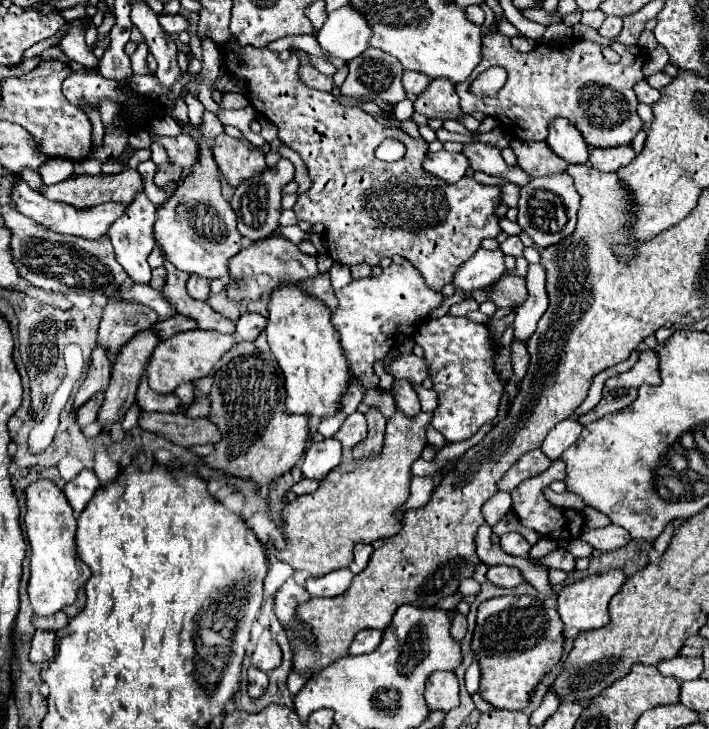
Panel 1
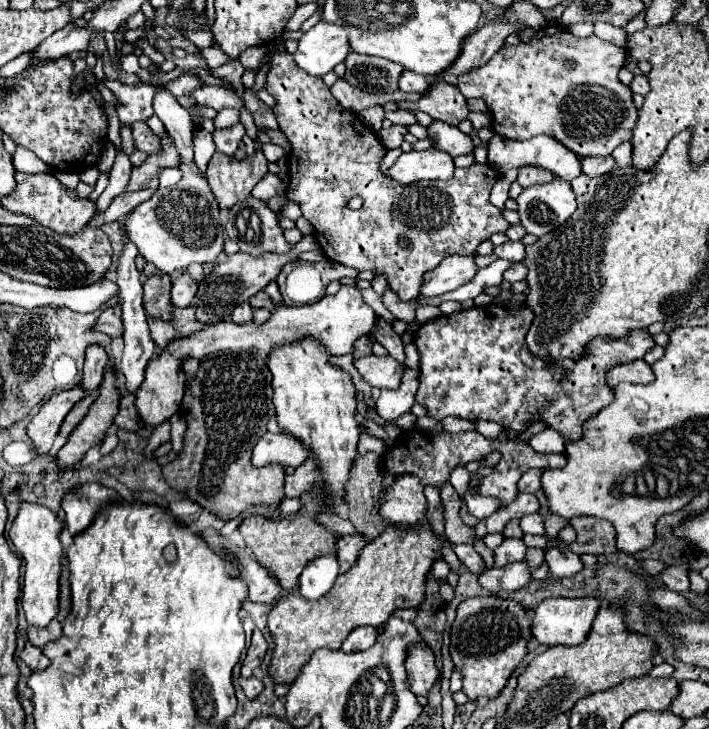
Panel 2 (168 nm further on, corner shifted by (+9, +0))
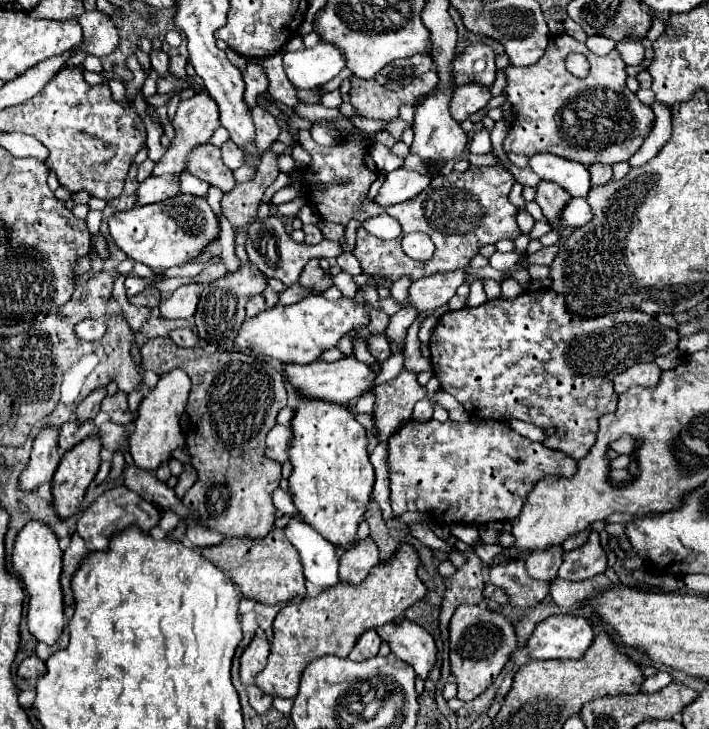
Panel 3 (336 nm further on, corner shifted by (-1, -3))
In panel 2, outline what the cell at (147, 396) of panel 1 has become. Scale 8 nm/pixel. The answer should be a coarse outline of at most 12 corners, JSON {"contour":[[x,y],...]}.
{"contour":[[125,240],[117,286],[123,320],[121,372],[142,384],[155,344],[143,310],[137,248]]}

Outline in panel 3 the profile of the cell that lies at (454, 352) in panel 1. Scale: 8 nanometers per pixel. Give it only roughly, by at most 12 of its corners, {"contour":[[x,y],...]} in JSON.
{"contour":[[561,295],[445,313],[433,375],[469,415],[581,459],[613,377],[673,351],[641,311]]}

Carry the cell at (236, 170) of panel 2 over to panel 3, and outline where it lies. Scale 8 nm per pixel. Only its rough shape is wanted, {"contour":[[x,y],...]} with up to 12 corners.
{"contour":[[261,155],[251,181],[223,195],[221,211],[235,227],[257,217],[265,189],[277,179],[277,155]]}

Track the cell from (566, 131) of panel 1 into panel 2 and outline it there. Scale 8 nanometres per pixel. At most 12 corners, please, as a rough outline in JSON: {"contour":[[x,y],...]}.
{"contour":[[495,134],[489,164],[501,174],[537,166],[571,182],[579,158],[551,136],[517,141]]}

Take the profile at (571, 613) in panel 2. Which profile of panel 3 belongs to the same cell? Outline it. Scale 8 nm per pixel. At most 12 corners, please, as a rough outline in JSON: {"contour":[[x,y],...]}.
{"contour":[[587,617],[537,623],[531,659],[579,659],[595,639]]}

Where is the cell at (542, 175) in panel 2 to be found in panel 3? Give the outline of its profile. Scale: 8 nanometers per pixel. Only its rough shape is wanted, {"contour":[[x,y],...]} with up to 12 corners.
{"contour":[[539,181],[535,201],[555,221],[571,199],[557,183]]}

